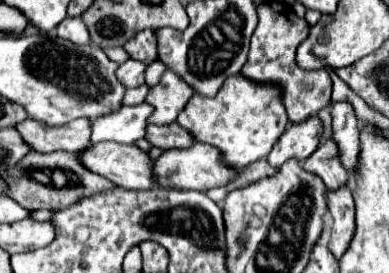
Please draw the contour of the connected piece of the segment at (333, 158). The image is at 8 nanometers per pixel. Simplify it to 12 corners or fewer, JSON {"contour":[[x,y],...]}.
{"contour":[[333,139],[319,145],[303,167],[321,175],[327,189],[349,179]]}

